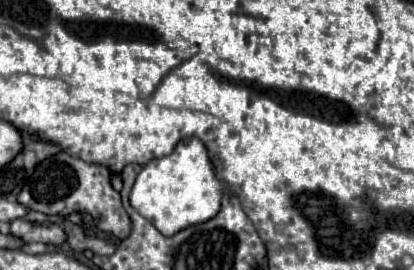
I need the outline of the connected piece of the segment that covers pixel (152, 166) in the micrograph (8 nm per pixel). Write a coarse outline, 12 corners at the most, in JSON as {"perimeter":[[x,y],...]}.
{"perimeter":[[184,138],[142,166],[130,204],[160,234],[220,210],[206,146]]}

